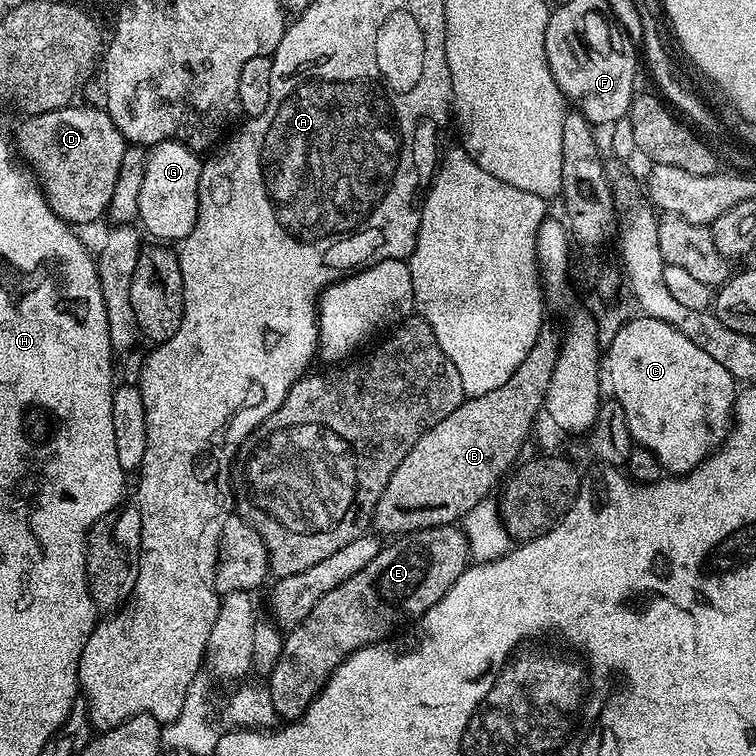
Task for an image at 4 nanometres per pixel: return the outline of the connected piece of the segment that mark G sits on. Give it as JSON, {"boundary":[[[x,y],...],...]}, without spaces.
{"boundary":[[[164,140],[147,149],[146,172],[142,174],[142,194],[138,194],[138,220],[143,231],[160,242],[182,242],[194,230],[198,218],[198,182],[202,160],[179,140]]]}

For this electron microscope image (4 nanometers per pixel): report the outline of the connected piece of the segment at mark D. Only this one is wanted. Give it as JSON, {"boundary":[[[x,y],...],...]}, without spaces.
{"boundary":[[[73,102],[66,108],[59,108],[58,110],[50,110],[43,112],[37,116],[28,116],[20,124],[20,129],[17,130],[16,136],[14,132],[14,148],[17,153],[20,152],[23,163],[34,173],[36,183],[40,185],[40,190],[44,197],[48,199],[48,205],[54,210],[54,214],[58,214],[58,218],[62,218],[66,223],[73,226],[81,226],[80,224],[92,224],[99,216],[103,217],[110,206],[110,198],[114,195],[114,182],[118,182],[118,166],[122,166],[122,154],[126,147],[124,135],[118,130],[118,126],[114,126],[114,122],[110,118],[110,114],[100,106],[91,108],[88,104],[80,104],[81,102]]]}

